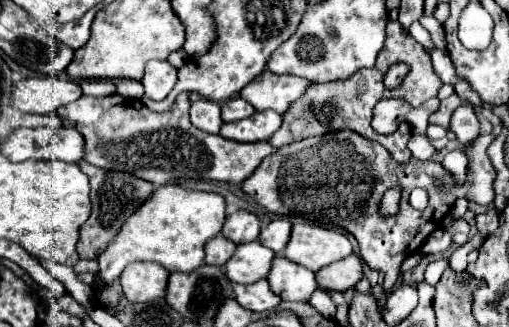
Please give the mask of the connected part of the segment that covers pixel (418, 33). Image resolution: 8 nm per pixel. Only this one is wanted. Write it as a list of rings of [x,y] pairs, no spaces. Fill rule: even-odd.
[[[419,22],[411,28],[411,36],[413,36],[413,38],[415,38],[427,52],[433,52],[435,46],[433,46],[433,42],[431,42],[431,36],[429,36],[429,32],[427,32]]]

